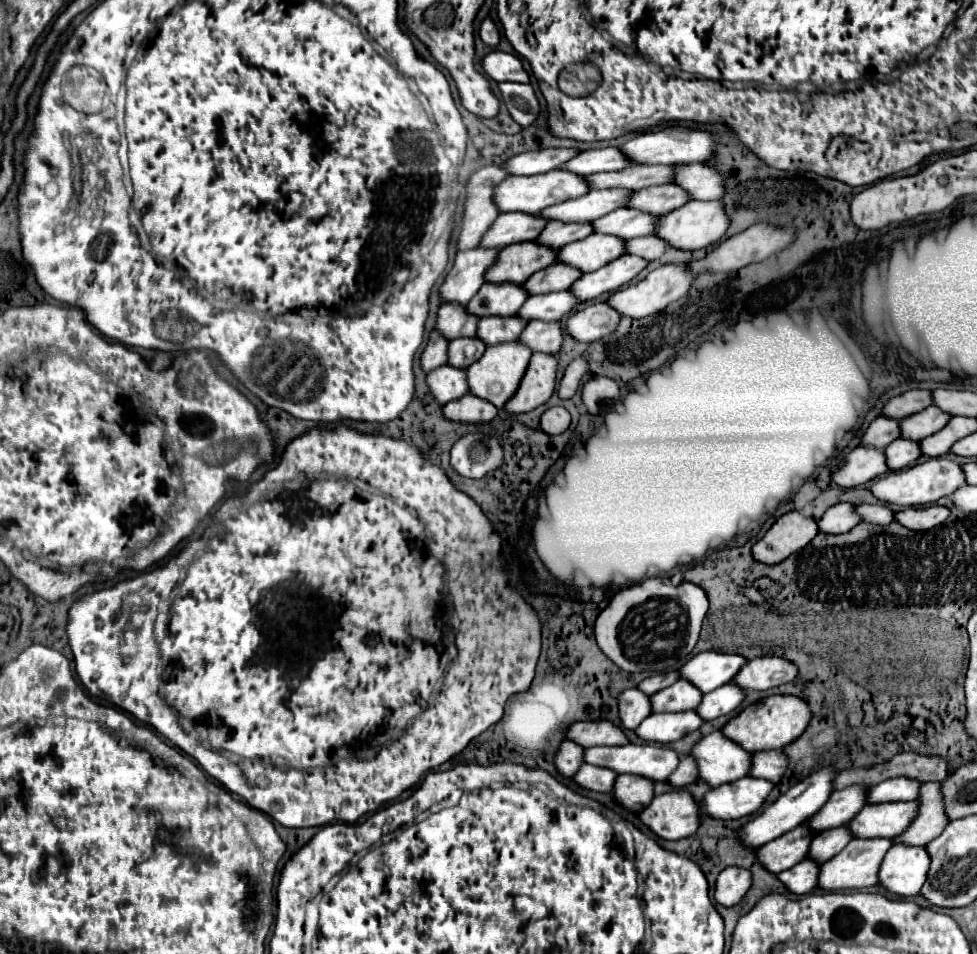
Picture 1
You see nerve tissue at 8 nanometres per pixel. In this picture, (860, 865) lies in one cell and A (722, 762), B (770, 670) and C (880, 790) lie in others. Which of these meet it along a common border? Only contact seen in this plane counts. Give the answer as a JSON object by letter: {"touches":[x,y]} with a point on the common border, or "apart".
{"A":"apart","B":"apart","C":"apart"}

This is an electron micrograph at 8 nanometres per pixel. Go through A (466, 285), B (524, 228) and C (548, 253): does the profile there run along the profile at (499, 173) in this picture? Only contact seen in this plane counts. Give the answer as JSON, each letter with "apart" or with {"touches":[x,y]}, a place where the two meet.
{"A":{"touches":[469,248]},"B":{"touches":[489,228]},"C":"apart"}

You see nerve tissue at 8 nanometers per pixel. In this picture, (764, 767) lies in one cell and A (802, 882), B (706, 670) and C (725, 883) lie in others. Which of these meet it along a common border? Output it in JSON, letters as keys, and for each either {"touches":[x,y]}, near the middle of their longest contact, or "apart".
{"A":"apart","B":"apart","C":"apart"}

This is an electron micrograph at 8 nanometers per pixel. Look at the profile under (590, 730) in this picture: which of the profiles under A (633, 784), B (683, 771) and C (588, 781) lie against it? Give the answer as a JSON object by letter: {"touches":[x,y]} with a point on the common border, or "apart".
{"A":"apart","B":"apart","C":"apart"}

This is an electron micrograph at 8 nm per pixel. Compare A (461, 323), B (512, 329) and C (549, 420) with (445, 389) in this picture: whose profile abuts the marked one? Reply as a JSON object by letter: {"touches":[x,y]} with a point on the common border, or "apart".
{"A":"apart","B":"apart","C":"apart"}

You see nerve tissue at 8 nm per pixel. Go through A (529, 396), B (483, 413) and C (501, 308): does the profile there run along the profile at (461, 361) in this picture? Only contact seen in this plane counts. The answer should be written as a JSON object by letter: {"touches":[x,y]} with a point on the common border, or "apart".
{"A":"apart","B":"apart","C":"apart"}

